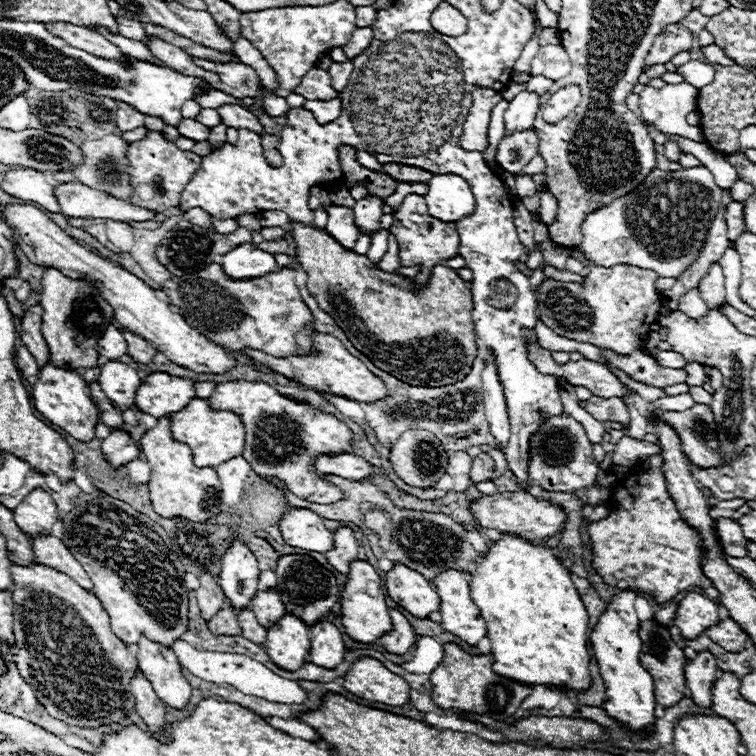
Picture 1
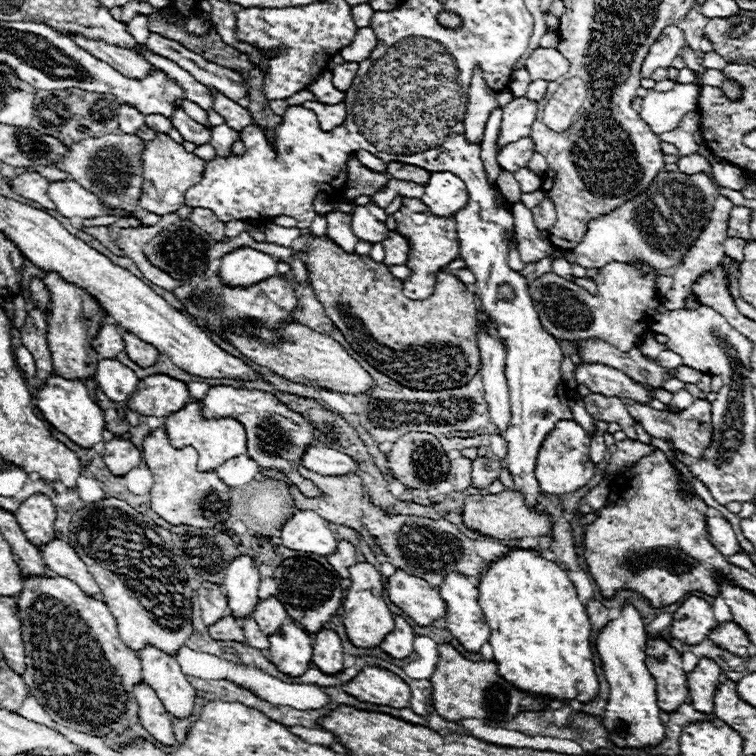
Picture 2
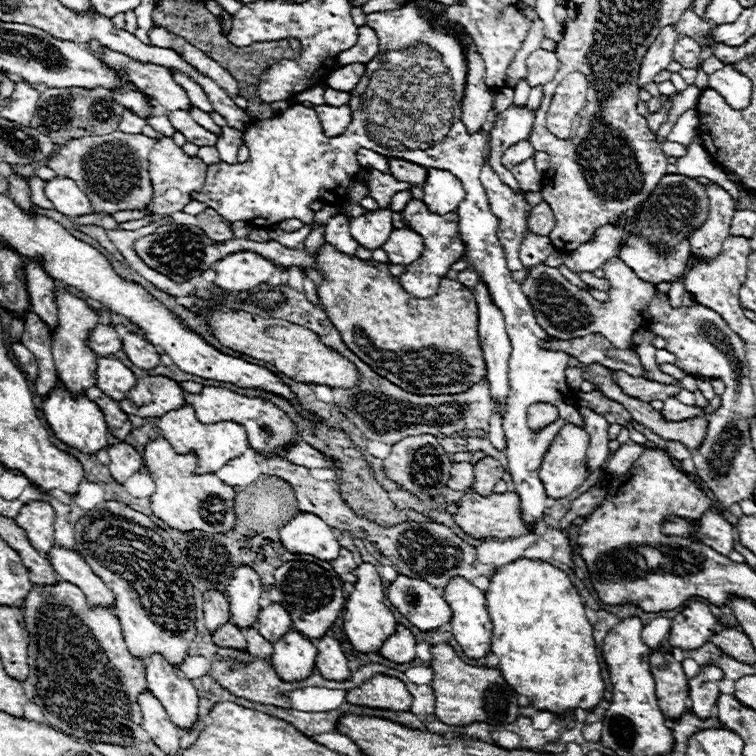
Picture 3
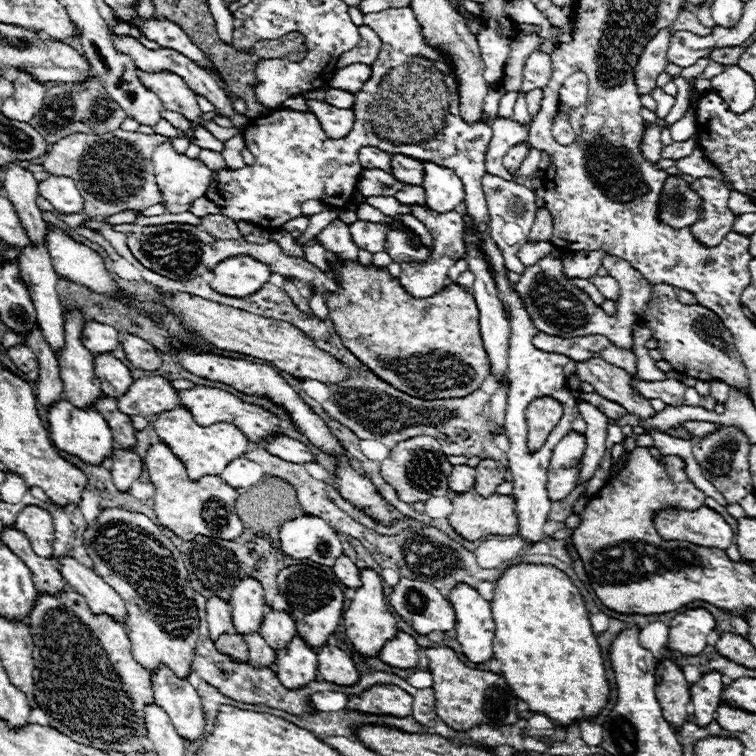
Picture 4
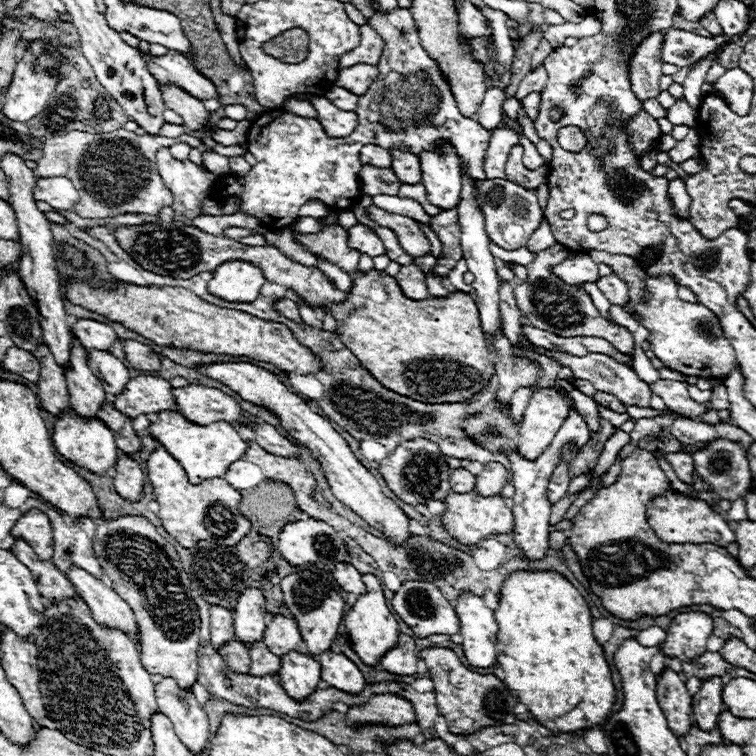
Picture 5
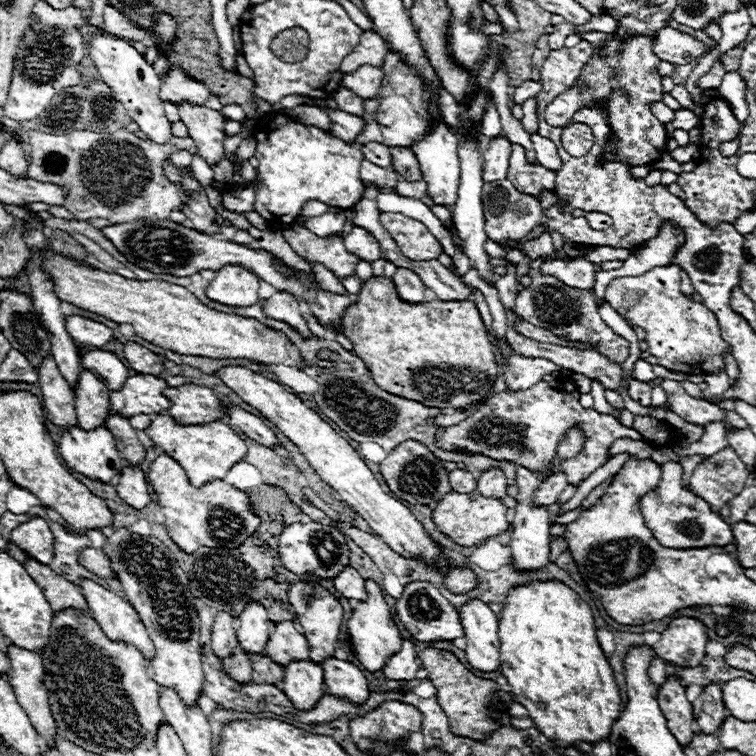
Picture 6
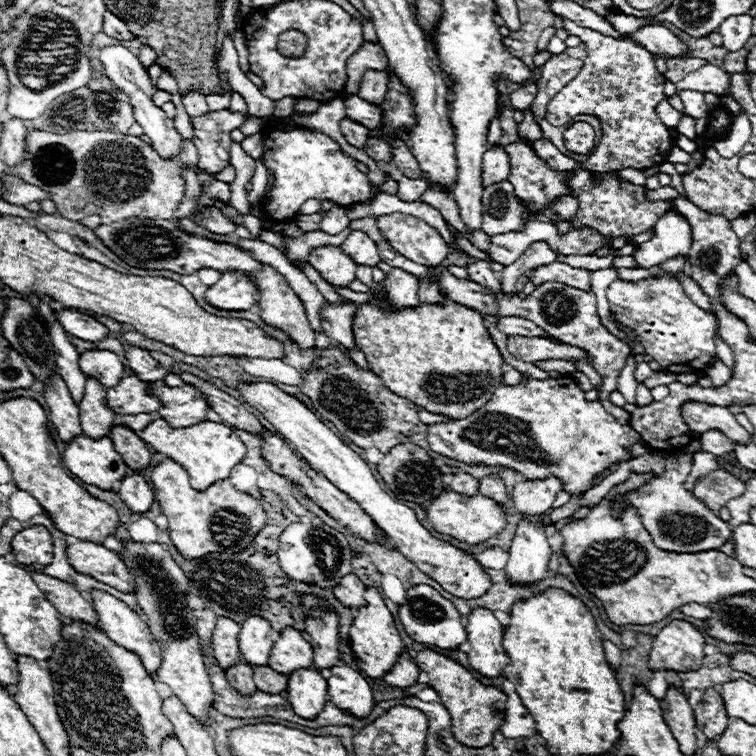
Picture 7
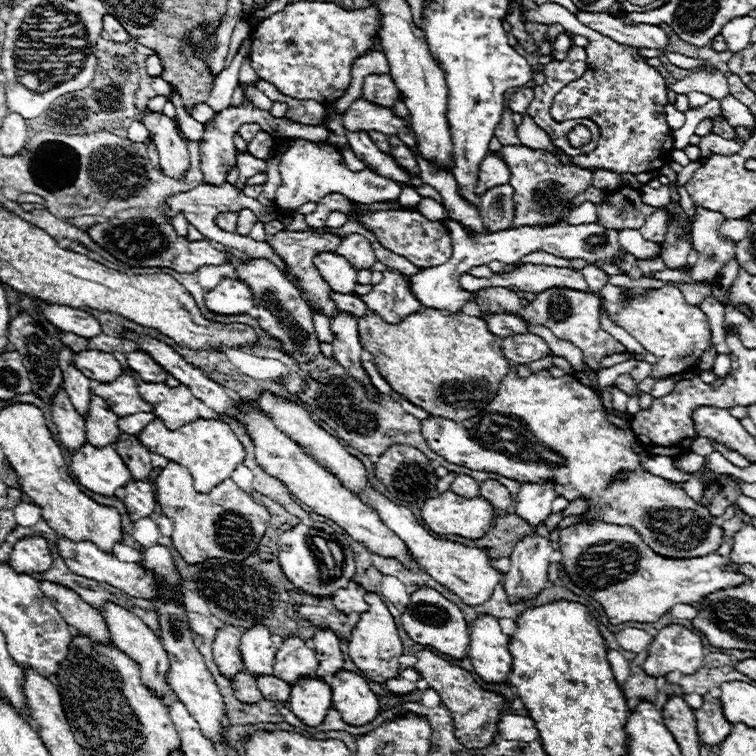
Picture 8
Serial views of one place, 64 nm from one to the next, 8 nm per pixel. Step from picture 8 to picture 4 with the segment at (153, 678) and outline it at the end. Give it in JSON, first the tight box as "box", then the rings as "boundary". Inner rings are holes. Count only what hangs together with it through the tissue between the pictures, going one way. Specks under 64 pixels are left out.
{"box":[58,556,124,622],"boundary":[[[60,556],[58,564],[58,570],[62,572],[64,580],[68,580],[74,590],[86,596],[86,602],[92,612],[106,612],[118,622],[124,622],[124,602],[92,568],[86,568],[72,556]]]}

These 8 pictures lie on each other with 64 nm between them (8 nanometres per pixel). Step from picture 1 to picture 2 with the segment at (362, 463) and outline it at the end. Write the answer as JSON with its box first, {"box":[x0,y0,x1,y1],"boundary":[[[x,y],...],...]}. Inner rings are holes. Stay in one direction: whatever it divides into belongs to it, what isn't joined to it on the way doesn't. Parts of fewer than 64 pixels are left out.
{"box":[302,446,358,476],"boundary":[[[314,446],[304,454],[302,466],[306,466],[312,472],[328,474],[328,476],[350,476],[358,472],[358,464],[348,454],[342,454],[332,448]]]}

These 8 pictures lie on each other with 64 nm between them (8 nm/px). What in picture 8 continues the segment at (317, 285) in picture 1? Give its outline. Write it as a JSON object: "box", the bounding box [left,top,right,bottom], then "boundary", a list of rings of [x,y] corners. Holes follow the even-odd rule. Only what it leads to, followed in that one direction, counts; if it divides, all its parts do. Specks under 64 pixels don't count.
{"box":[358,308,510,422],"boundary":[[[424,308],[422,312],[406,316],[398,324],[386,324],[378,314],[368,312],[358,318],[358,336],[362,348],[372,354],[372,362],[394,392],[414,406],[420,406],[434,416],[446,416],[454,422],[468,420],[470,416],[482,412],[482,408],[494,398],[500,380],[510,372],[508,360],[504,358],[496,336],[488,330],[486,320],[464,312],[444,314],[436,308]]]}

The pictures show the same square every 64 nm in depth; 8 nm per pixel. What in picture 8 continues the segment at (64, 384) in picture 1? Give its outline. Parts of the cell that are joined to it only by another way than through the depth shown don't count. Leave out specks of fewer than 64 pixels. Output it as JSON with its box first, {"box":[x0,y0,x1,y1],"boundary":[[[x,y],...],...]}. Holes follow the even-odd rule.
{"box":[70,442,132,496],"boundary":[[[84,442],[72,452],[70,470],[82,486],[104,496],[114,496],[118,488],[132,480],[130,470],[110,444],[96,448],[90,442]]]}

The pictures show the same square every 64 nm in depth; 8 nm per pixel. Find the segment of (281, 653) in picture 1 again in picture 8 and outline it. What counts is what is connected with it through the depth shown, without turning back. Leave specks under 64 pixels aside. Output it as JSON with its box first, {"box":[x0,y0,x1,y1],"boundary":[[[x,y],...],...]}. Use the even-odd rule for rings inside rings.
{"box":[290,678,332,726],"boundary":[[[298,678],[290,690],[292,712],[308,726],[318,726],[332,706],[332,692],[322,678]]]}

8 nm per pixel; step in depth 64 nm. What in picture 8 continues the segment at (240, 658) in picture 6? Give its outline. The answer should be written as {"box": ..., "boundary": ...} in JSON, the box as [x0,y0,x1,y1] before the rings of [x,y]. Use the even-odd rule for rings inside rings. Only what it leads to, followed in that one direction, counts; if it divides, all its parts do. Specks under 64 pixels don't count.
{"box":[230,670,262,702],"boundary":[[[246,670],[234,674],[234,678],[230,680],[232,688],[234,688],[234,694],[240,698],[240,700],[246,700],[246,702],[254,702],[254,700],[262,700],[262,694],[260,690],[256,688],[254,684],[254,676]]]}

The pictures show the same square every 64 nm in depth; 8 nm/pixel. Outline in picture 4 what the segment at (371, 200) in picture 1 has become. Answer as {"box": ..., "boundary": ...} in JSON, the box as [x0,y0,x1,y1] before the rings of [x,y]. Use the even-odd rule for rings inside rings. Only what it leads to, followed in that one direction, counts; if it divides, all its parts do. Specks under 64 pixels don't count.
{"box":[350,220,392,254],"boundary":[[[356,220],[354,224],[350,224],[350,234],[352,234],[354,244],[358,244],[358,248],[368,250],[372,254],[384,250],[386,234],[390,230],[392,228],[388,224],[376,224],[376,222],[366,222],[366,220]]]}

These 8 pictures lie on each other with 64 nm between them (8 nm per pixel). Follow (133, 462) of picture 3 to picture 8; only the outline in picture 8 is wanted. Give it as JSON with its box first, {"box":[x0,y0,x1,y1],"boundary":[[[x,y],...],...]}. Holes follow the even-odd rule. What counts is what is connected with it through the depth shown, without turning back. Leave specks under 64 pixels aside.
{"box":[122,480,156,522],"boundary":[[[130,480],[124,490],[122,490],[122,502],[126,504],[128,512],[130,512],[130,520],[136,522],[140,518],[146,518],[154,512],[156,506],[156,498],[152,492],[152,486],[148,482],[142,480]]]}

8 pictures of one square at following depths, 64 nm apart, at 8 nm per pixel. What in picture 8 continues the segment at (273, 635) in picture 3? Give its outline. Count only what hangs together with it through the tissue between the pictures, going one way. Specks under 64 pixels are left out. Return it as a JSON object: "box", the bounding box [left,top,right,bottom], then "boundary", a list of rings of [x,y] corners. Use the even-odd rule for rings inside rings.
{"box":[274,636,316,684],"boundary":[[[298,636],[284,638],[274,656],[274,674],[288,684],[294,684],[298,676],[316,676],[316,652]]]}

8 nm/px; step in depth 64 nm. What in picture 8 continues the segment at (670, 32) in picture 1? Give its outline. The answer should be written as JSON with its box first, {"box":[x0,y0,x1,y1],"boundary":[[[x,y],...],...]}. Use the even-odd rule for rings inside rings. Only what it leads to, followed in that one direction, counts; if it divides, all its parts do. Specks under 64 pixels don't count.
{"box":[526,2,672,172],"boundary":[[[546,2],[536,12],[526,12],[528,18],[544,24],[562,24],[566,32],[580,34],[588,38],[588,66],[582,78],[570,82],[558,96],[554,96],[550,114],[556,122],[570,118],[590,118],[600,126],[600,140],[592,154],[568,158],[564,154],[554,156],[562,164],[578,166],[578,168],[604,168],[614,172],[650,172],[664,166],[672,152],[672,130],[664,120],[664,104],[666,98],[666,82],[660,72],[646,64],[646,58],[638,54],[638,50],[618,44],[608,36],[602,36],[578,20],[560,4]]]}

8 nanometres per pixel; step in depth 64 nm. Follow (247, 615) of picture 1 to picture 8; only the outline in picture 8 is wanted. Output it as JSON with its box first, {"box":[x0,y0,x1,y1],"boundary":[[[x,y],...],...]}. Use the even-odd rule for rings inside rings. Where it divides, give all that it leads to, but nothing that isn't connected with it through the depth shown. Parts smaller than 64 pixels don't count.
{"box":[256,676,290,702],"boundary":[[[256,676],[256,686],[258,686],[258,690],[262,692],[264,698],[288,702],[290,686],[284,680],[280,680],[276,676]]]}

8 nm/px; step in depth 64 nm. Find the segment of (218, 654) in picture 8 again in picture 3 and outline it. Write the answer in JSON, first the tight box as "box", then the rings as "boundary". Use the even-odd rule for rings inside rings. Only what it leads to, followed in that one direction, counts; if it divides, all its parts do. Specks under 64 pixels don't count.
{"box":[202,590,230,632],"boundary":[[[208,590],[202,594],[202,602],[204,602],[204,624],[210,632],[230,622],[228,598],[224,594],[220,594],[218,590]]]}

